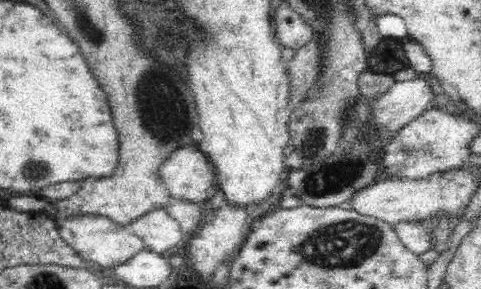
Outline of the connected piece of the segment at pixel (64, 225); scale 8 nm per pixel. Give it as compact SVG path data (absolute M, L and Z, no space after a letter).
M75 215L74 217L57 217L58 234L63 242L71 246L82 258L87 258L100 267L101 271L109 267L121 266L127 259L131 259L143 251L143 240L129 230L127 226L117 225L112 219L95 215Z

